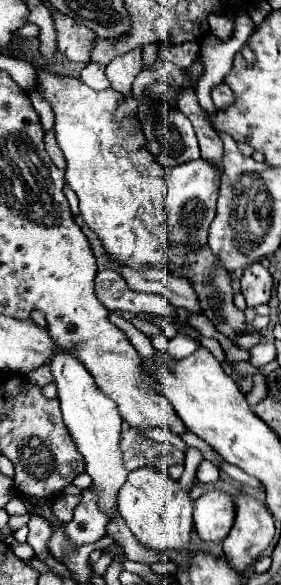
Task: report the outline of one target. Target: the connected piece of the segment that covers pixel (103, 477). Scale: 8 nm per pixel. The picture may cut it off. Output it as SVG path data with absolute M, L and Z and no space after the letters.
M56 352L48 366L58 388L64 424L70 430L78 452L84 456L86 472L92 476L92 484L100 494L100 508L108 516L112 516L116 508L116 494L120 486L126 482L128 474L128 470L122 466L122 452L118 448L122 416L116 404L112 404L112 400L108 400L108 396L104 396L100 388L96 388L96 382L92 380L92 374L84 368L84 364L80 364L80 360L76 360L70 352Z

